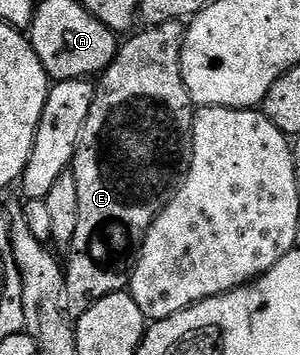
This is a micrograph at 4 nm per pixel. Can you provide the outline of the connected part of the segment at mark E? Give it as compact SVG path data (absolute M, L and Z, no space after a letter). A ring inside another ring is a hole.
M180 20L165 22L162 25L151 25L134 32L128 39L120 42L117 57L109 64L108 69L99 77L97 97L91 103L91 115L87 115L87 123L83 123L81 138L77 144L77 154L73 157L71 171L75 175L75 183L79 186L79 227L75 227L75 239L67 246L69 262L64 262L65 270L65 304L74 318L82 317L90 307L91 299L107 299L107 295L124 293L129 288L129 280L137 265L137 257L141 254L143 243L147 239L147 231L153 220L165 209L165 205L177 193L178 187L185 182L185 176L193 154L193 114L195 106L189 97L187 87L181 74L181 52L185 42L186 26Z

